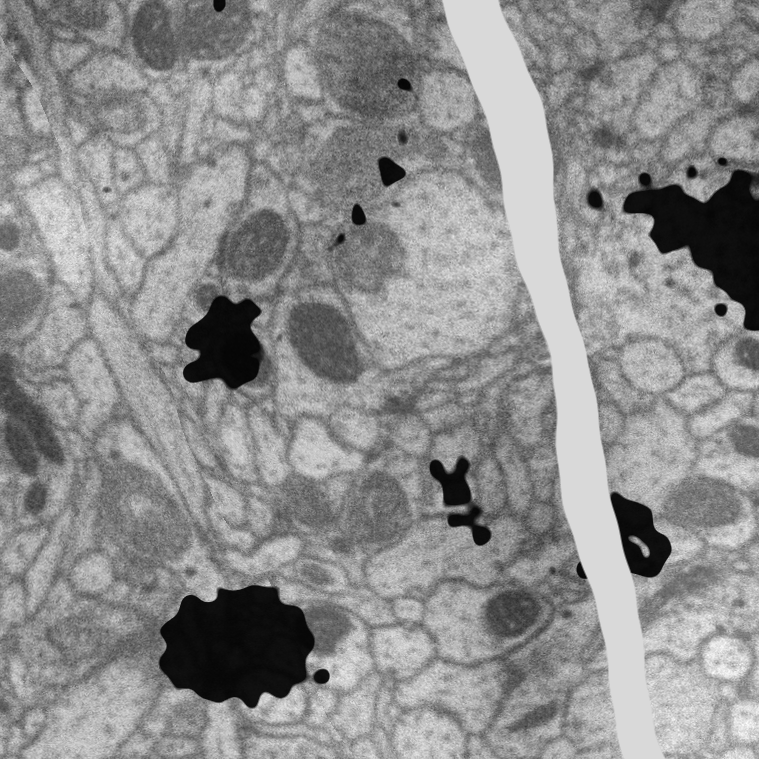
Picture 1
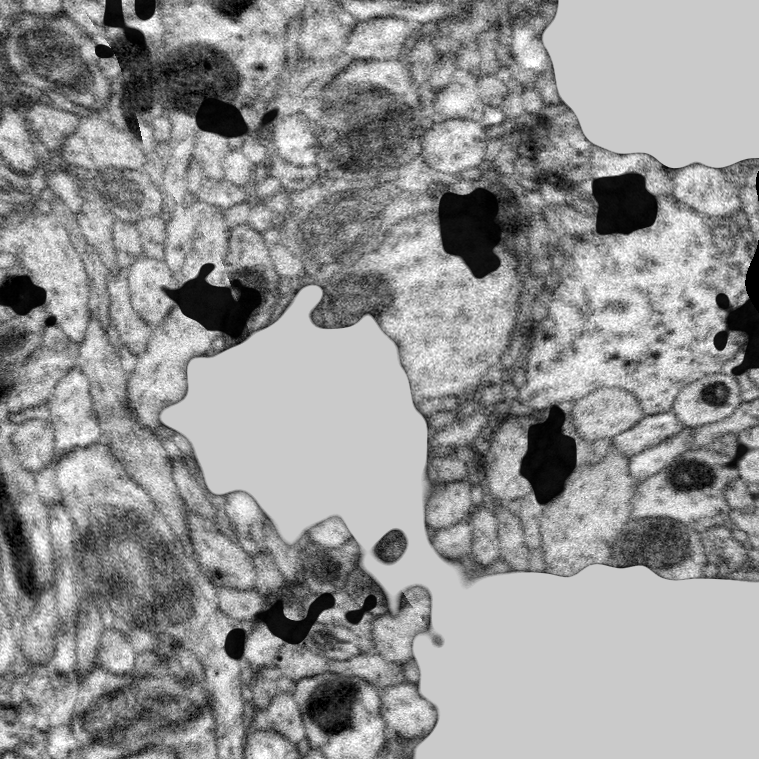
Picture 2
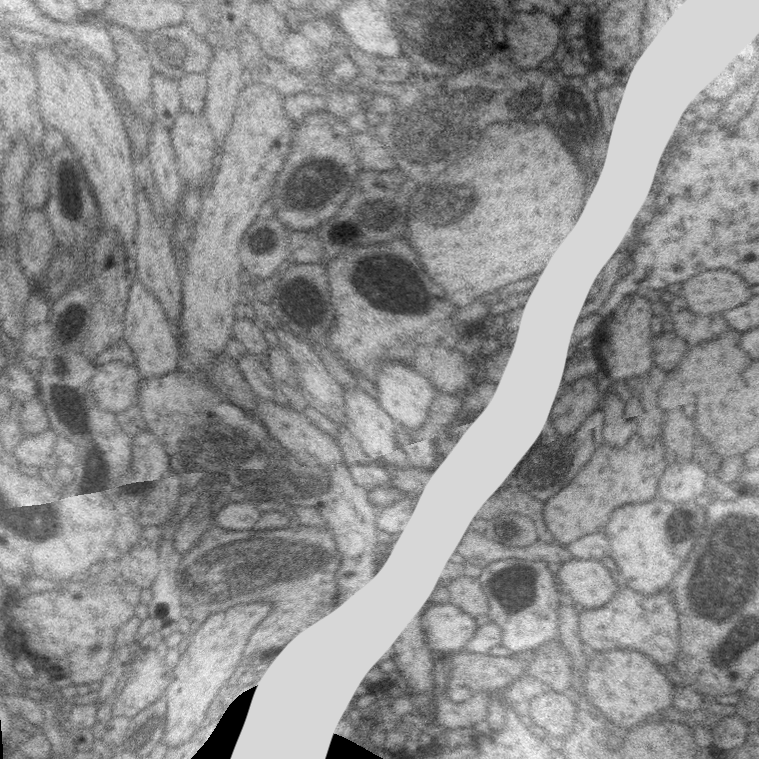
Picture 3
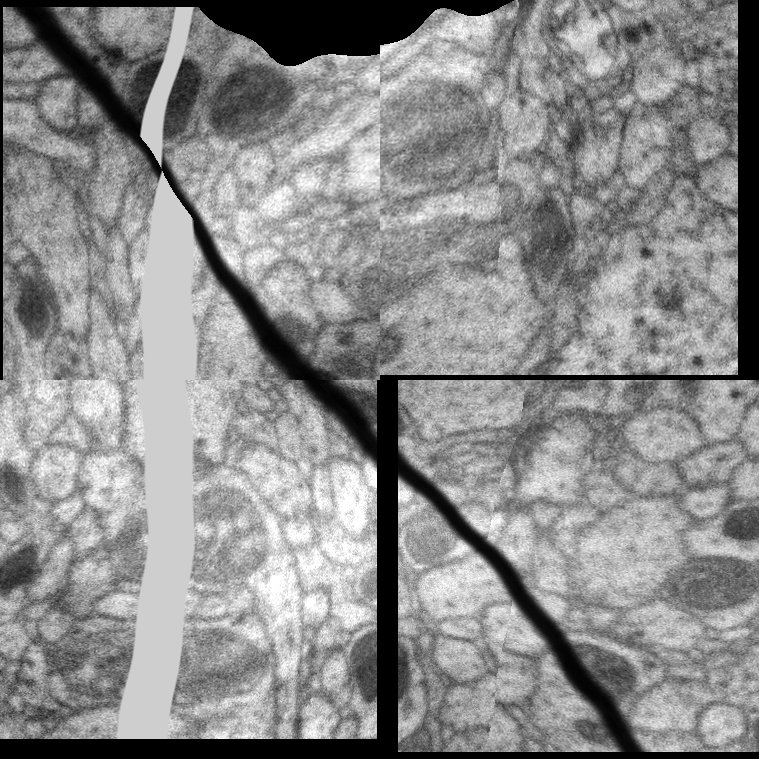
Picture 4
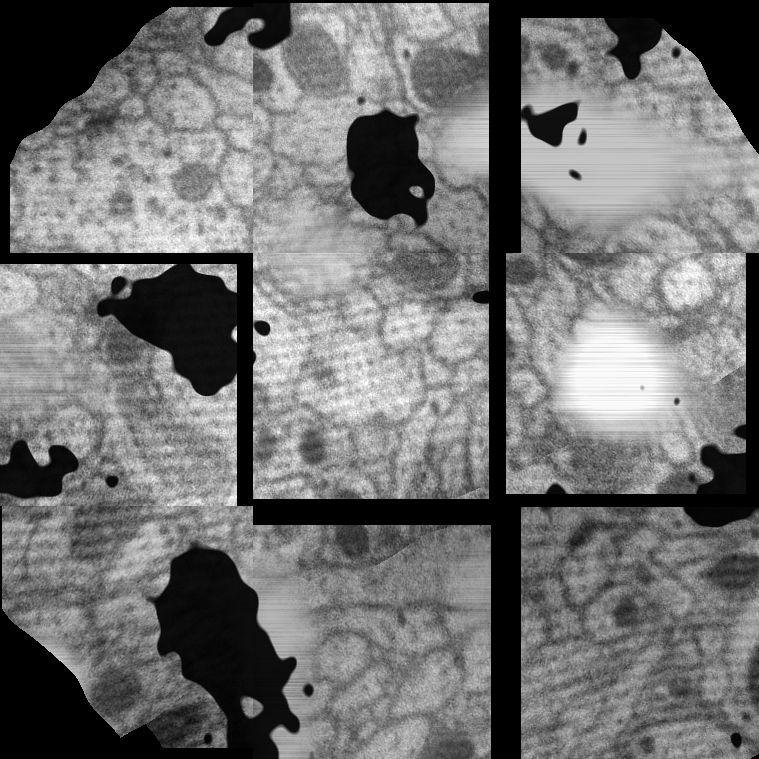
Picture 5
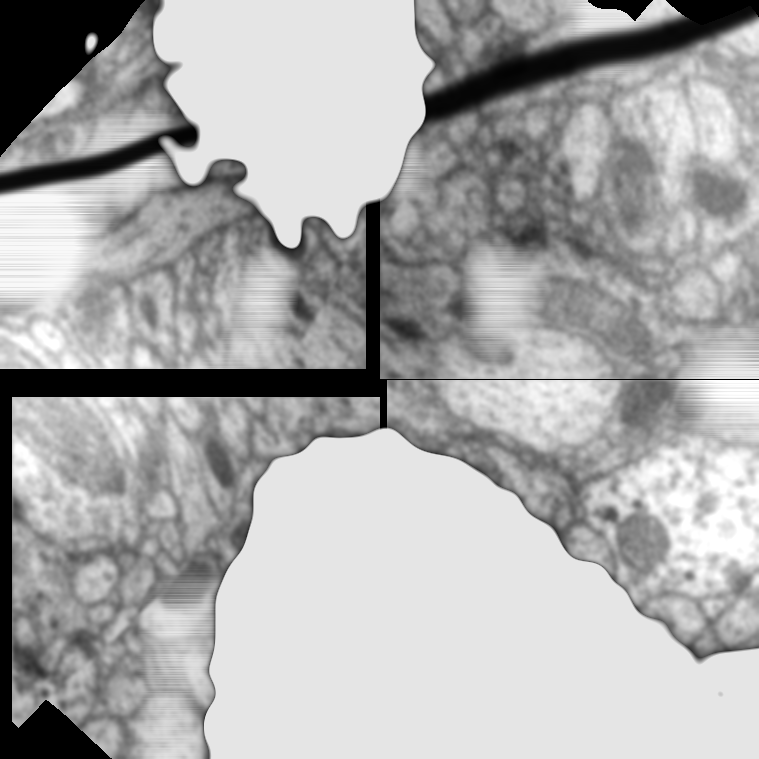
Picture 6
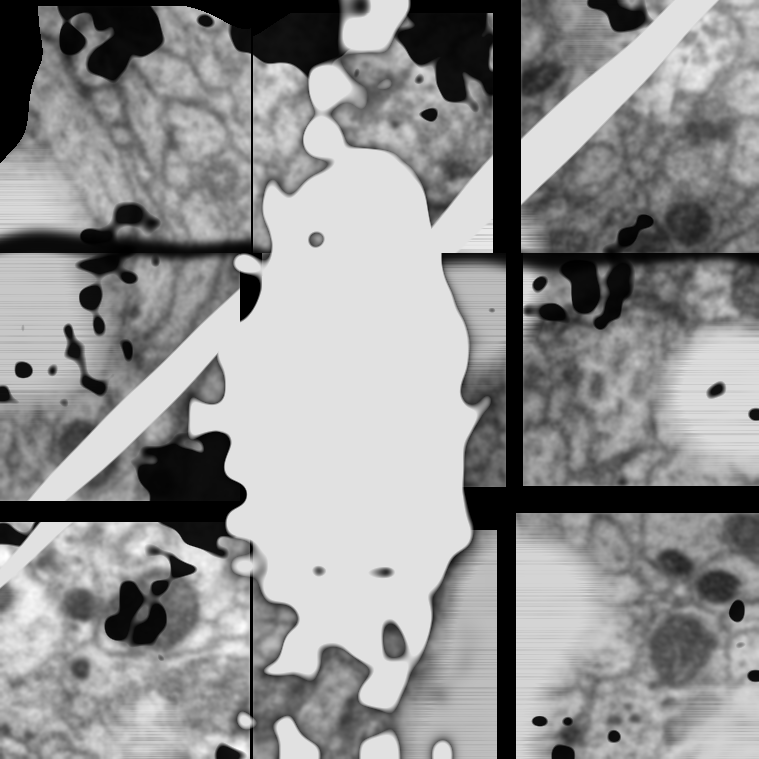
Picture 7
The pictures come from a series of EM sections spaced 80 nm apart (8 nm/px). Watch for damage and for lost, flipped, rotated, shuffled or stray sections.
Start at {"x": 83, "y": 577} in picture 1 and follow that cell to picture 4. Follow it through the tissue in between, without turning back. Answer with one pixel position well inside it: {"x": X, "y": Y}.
{"x": 126, "y": 606}

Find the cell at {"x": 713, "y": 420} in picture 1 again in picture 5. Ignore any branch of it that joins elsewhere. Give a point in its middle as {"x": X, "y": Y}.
{"x": 257, "y": 123}

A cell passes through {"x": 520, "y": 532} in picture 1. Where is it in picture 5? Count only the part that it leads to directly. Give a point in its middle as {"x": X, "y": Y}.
{"x": 455, "y": 218}

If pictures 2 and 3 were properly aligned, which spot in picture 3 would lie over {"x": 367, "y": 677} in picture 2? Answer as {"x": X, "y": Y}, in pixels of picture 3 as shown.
{"x": 548, "y": 555}

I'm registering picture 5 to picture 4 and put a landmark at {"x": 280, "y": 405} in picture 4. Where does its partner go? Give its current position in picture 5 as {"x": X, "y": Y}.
{"x": 426, "y": 456}

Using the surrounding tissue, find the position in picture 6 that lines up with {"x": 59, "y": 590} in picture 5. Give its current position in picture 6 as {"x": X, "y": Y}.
{"x": 634, "y": 86}

